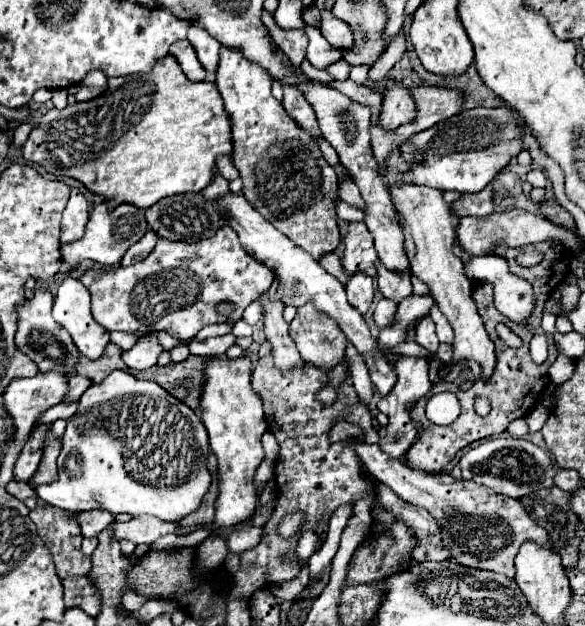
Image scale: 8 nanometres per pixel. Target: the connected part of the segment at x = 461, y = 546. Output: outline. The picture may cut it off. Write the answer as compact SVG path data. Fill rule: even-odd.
M348 438L344 442L348 442L356 450L366 470L378 482L384 482L388 488L394 490L394 494L418 508L428 510L436 518L442 544L450 550L450 560L468 568L492 570L514 578L514 558L524 542L536 542L542 548L554 550L550 534L528 518L518 500L496 494L494 490L472 480L456 480L446 472L424 474L418 470L410 470L400 460L388 458L376 444L370 446L358 438Z

